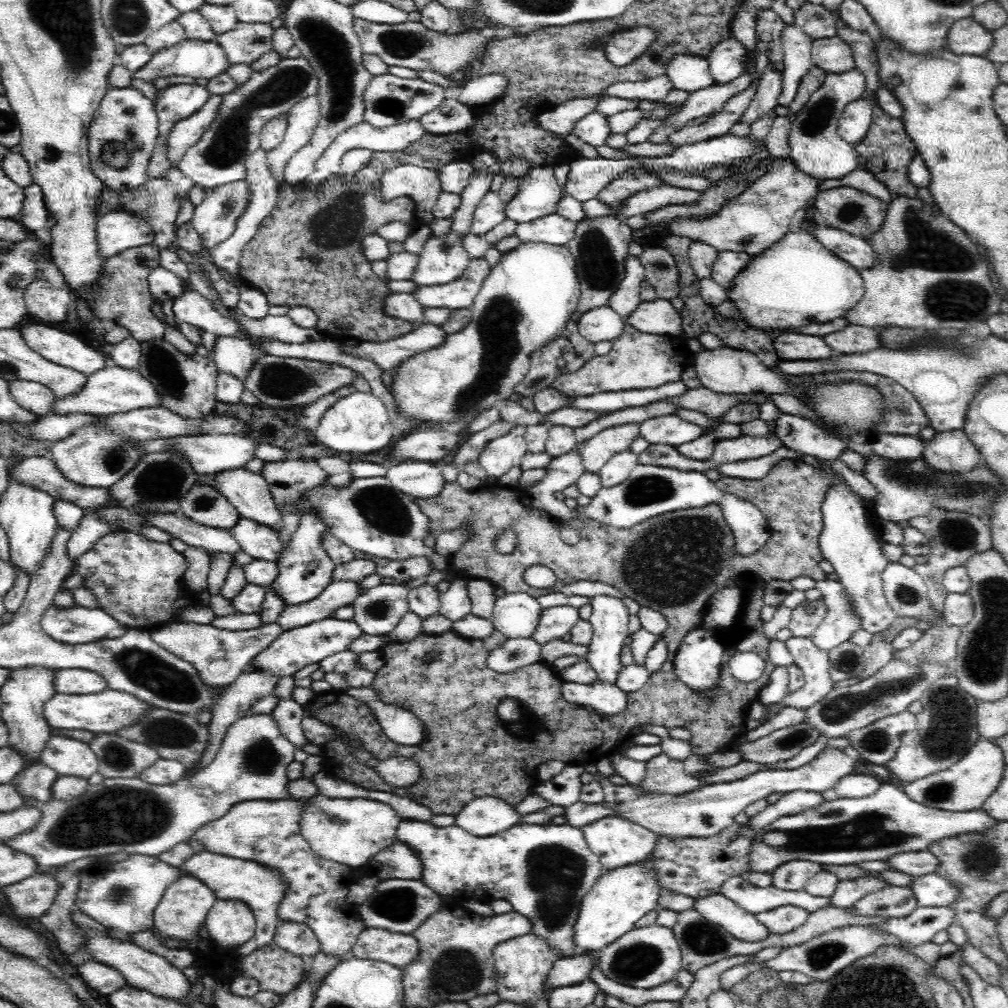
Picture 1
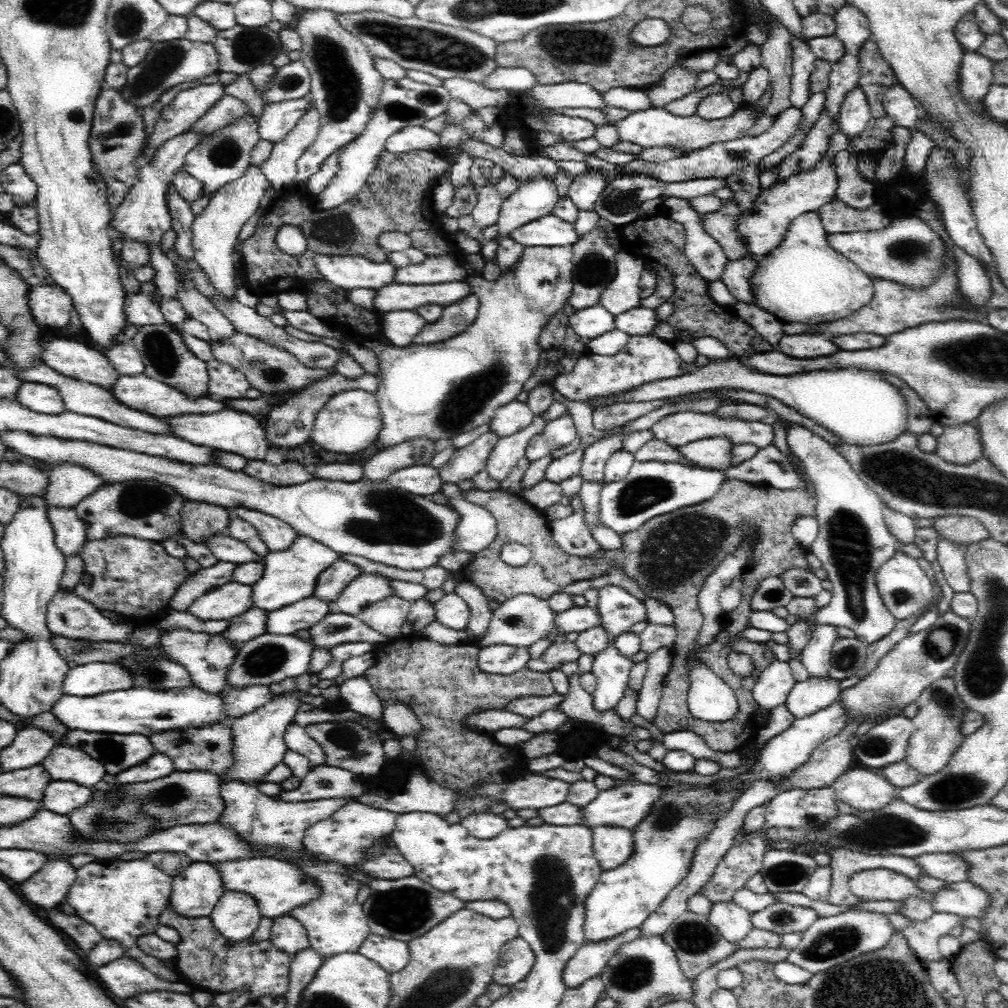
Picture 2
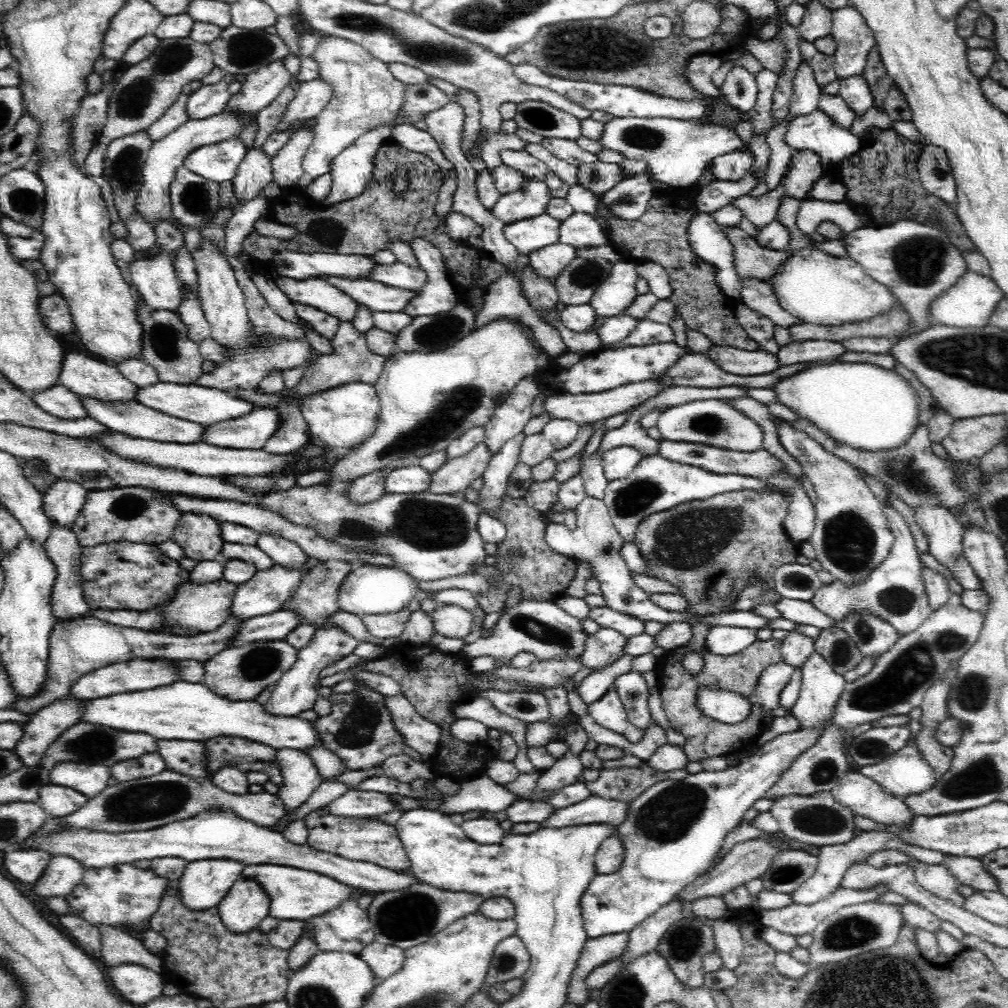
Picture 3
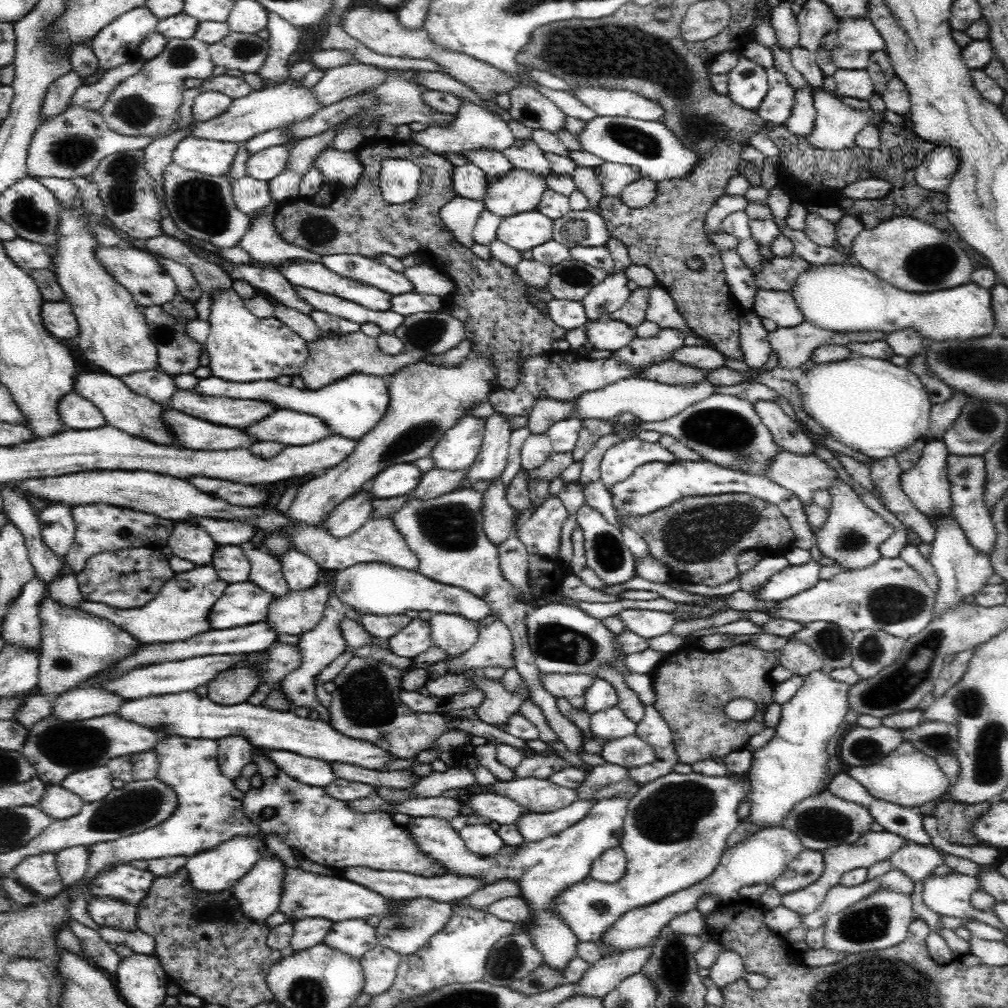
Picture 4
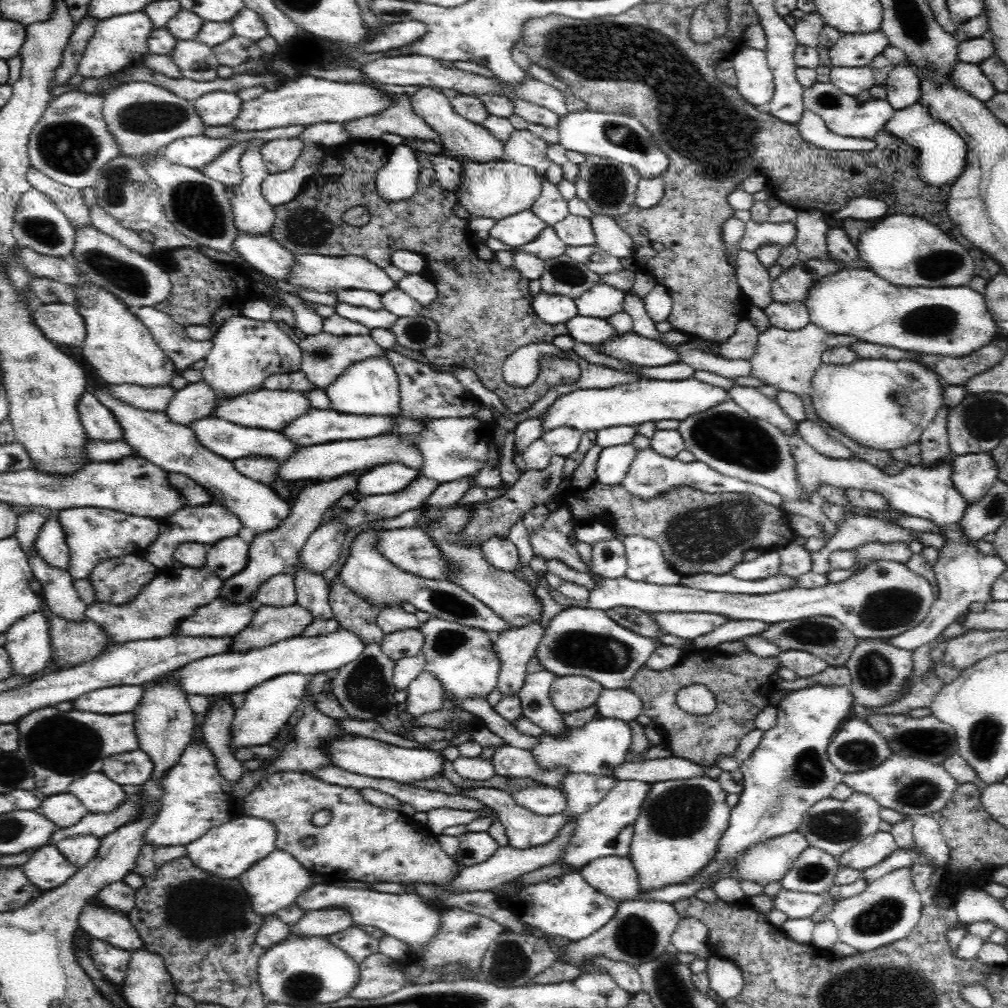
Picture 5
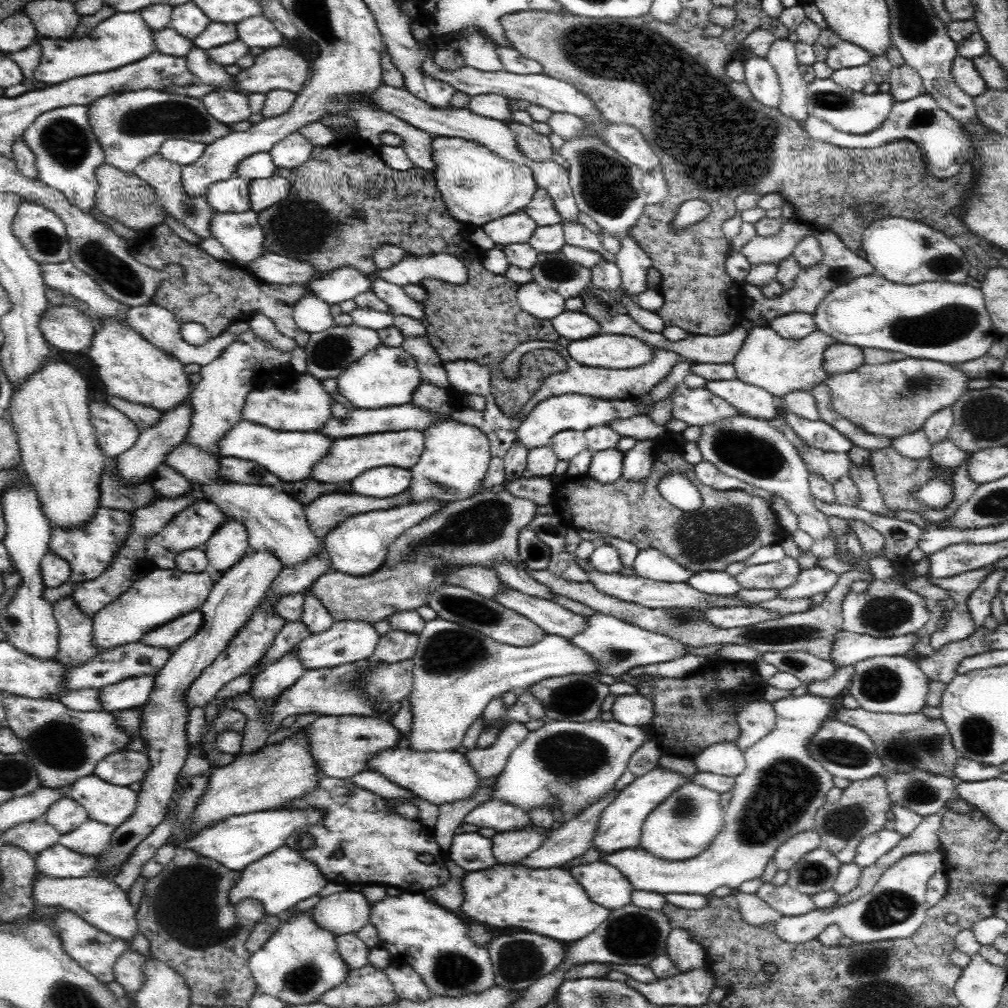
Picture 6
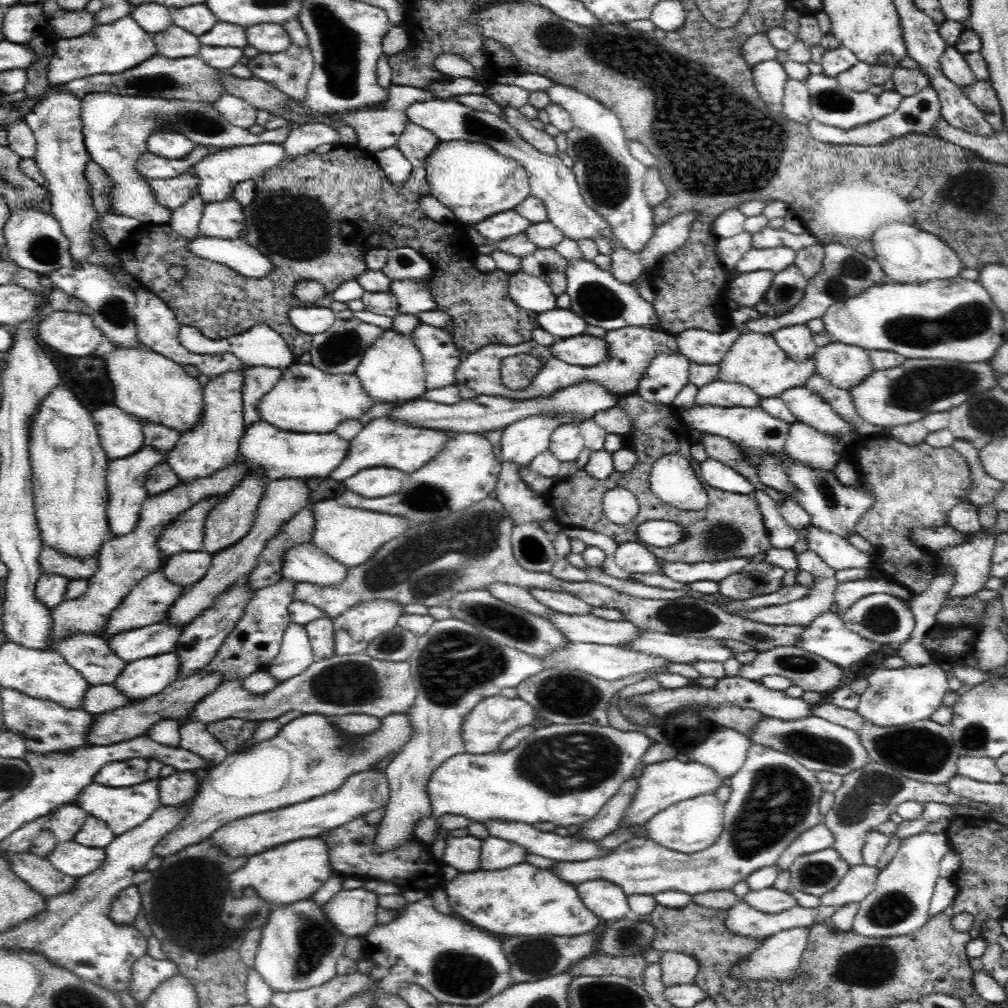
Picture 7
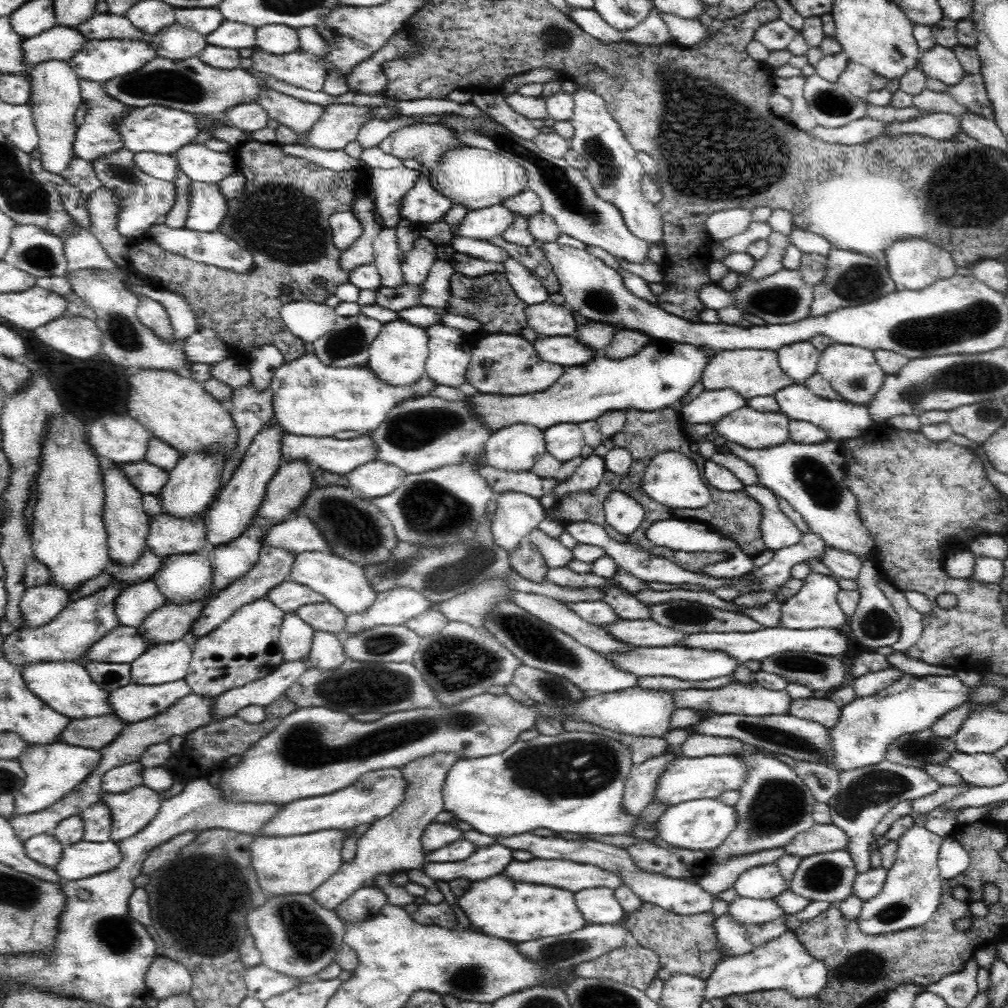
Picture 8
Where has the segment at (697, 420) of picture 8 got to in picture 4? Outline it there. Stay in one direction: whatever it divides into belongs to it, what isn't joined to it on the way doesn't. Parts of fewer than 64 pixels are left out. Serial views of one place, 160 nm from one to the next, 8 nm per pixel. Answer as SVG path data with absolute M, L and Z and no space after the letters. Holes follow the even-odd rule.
M767 400L752 402L756 414L770 429L774 442L781 446L782 451L794 454L812 454L814 445L808 436L800 430L796 422L786 413L778 403Z

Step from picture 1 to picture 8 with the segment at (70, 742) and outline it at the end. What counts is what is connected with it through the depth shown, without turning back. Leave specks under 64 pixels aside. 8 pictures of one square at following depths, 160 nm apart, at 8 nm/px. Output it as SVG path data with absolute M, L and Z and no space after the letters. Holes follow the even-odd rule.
M144 785L132 790L110 794L103 792L103 800L111 810L110 840L125 841L150 824L161 809L160 795Z

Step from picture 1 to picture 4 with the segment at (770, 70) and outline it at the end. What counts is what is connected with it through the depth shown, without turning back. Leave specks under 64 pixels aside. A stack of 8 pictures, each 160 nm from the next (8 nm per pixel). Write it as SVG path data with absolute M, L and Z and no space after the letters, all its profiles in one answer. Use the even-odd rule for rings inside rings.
M594 116L586 122L580 134L576 134L576 140L581 149L606 163L628 165L638 169L640 177L646 177L654 182L682 178L694 167L698 160L694 151L684 147L674 133L664 127L660 121L645 121L624 118L622 116Z

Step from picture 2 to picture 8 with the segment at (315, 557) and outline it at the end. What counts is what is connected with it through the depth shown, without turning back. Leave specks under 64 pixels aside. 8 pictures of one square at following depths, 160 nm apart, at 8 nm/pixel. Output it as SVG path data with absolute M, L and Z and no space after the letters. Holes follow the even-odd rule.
M122 626L111 630L106 636L99 638L84 654L76 660L76 664L86 666L93 662L128 663L134 662L142 652L146 652L146 641L140 637L136 627Z

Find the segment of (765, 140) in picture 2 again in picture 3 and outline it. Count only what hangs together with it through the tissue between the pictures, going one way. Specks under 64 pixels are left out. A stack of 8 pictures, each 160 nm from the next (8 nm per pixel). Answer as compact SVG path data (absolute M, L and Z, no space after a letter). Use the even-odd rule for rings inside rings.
M816 109L808 116L792 119L782 137L785 137L785 142L793 150L810 150L818 154L822 168L826 173L833 172L838 167L838 162L850 155L855 155L866 144L864 139L852 134L849 128L834 124L831 116L820 109ZM736 149L735 151L713 158L708 165L718 181L738 182L750 173L753 158Z

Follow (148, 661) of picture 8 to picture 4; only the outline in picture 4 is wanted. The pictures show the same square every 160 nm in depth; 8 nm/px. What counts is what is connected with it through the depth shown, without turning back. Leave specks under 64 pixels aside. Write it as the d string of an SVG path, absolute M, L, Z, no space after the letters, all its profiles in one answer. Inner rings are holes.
M98 687L77 688L53 697L52 715L66 722L116 714L126 700L121 694Z

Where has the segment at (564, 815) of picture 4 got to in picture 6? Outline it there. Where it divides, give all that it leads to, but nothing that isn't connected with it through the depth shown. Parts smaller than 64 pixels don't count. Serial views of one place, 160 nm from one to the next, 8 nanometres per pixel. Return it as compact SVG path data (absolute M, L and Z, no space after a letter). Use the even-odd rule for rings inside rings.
M514 829L508 832L495 833L492 841L492 857L498 865L519 864L524 862L534 850L540 848L548 835L547 829Z

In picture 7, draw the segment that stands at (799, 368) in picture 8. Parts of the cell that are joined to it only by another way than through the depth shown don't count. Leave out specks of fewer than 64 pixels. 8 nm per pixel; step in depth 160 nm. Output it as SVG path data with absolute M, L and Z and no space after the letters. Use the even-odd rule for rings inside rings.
M806 325L784 327L773 332L773 337L786 357L796 363L803 363L815 356L819 346L813 341L813 334Z

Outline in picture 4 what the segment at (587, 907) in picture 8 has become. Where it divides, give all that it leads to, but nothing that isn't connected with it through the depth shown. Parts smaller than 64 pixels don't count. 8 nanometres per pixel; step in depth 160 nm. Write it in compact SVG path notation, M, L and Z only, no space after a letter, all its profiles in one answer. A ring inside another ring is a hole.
M621 847L606 850L590 866L588 876L594 880L614 884L621 880L627 869L627 859Z

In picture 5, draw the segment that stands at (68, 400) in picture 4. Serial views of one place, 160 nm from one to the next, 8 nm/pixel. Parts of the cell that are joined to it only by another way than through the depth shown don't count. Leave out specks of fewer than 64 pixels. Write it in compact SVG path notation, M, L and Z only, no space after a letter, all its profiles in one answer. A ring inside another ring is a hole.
M90 390L82 395L78 410L88 439L104 443L124 441L125 434L117 418Z

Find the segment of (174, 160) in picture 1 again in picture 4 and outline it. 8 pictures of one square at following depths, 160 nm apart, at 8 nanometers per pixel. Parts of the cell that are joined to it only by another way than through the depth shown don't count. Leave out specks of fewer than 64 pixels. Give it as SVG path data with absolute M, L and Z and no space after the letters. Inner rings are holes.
M266 9L268 32L270 33L269 52L265 63L257 72L264 80L266 87L282 84L288 80L290 55L297 50L301 29L292 26L285 18Z

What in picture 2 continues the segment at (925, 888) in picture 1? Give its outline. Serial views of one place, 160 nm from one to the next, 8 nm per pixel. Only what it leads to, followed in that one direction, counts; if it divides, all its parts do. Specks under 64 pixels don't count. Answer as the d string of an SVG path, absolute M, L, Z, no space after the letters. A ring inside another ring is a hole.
M972 881L949 883L945 889L933 893L935 912L945 912L964 918L982 918L990 910L990 895Z

